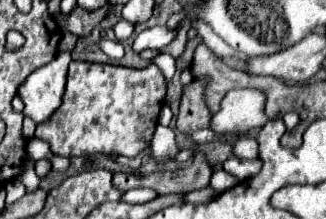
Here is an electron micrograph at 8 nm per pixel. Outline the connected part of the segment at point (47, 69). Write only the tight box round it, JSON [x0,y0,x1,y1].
[18,52,72,124]

